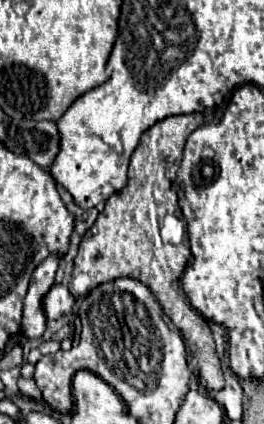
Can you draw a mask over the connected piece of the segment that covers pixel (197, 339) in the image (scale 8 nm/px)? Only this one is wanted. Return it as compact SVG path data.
M202 114L168 116L160 122L156 122L152 128L148 128L142 134L140 144L130 158L126 188L116 192L106 202L104 212L98 214L94 226L82 236L74 264L76 264L76 270L90 276L92 286L100 286L104 282L112 282L122 276L128 276L134 280L140 278L140 282L146 284L150 288L150 292L156 296L164 314L172 320L172 324L176 328L180 328L182 338L186 340L192 356L198 360L200 378L206 382L208 390L220 390L220 388L224 388L224 374L220 368L220 360L216 354L210 326L190 306L186 294L180 290L178 276L182 276L188 259L191 257L190 247L188 243L162 245L160 237L164 215L176 214L180 208L178 206L178 192L174 186L176 172L182 162L182 150L184 150L186 138L200 124L202 124Z

